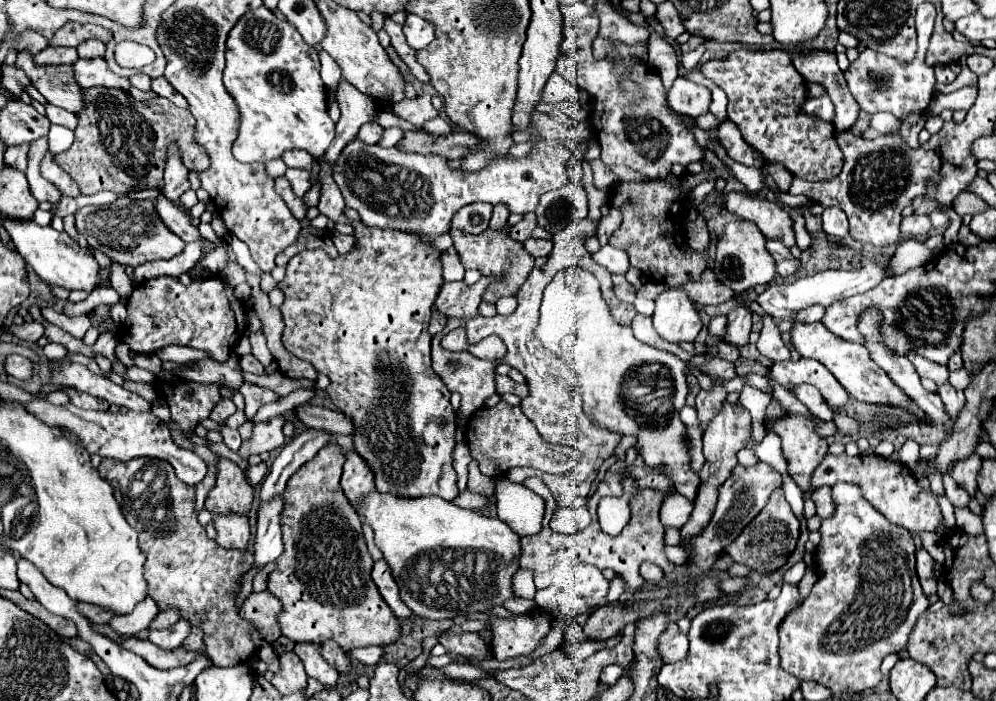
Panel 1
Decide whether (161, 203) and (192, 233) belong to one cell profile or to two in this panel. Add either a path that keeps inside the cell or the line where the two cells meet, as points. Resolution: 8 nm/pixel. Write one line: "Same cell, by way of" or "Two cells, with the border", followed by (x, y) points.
Same cell, by way of (177, 218)

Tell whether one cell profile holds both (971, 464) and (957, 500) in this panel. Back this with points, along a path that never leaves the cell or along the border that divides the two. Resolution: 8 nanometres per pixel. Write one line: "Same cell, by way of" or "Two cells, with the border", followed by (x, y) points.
Two cells, with the border (950, 473), (952, 475), (952, 478), (954, 478), (955, 483), (962, 485), (962, 488), (965, 488), (971, 494), (972, 497)

